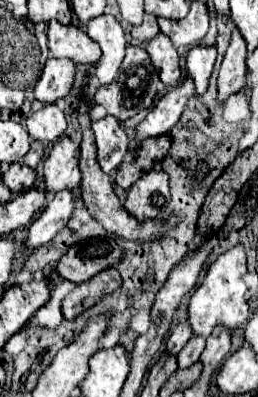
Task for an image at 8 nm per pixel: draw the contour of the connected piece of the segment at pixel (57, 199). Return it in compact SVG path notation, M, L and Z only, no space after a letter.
M58 191L48 199L48 205L40 213L40 217L32 223L28 231L28 247L38 247L42 243L50 243L72 219L76 209L74 195L70 191Z

